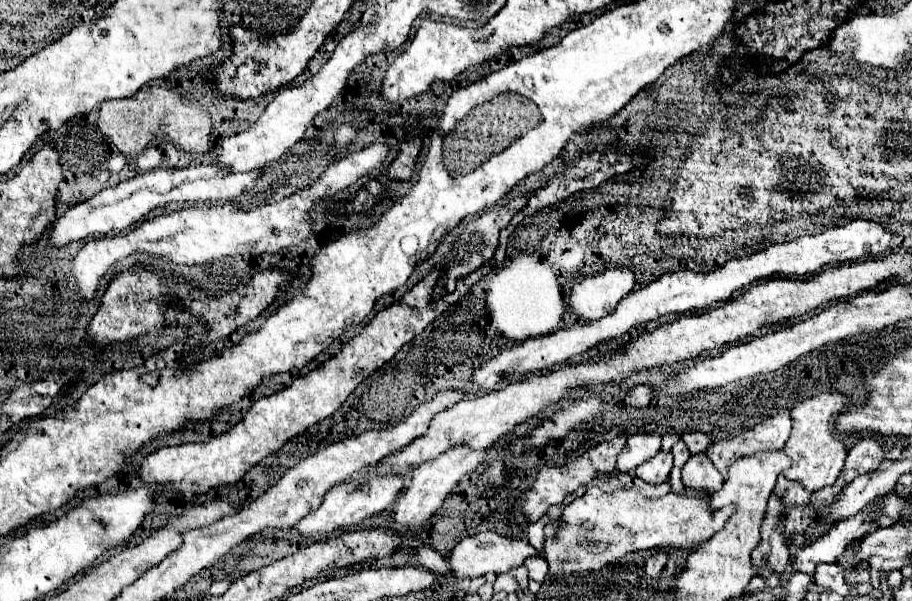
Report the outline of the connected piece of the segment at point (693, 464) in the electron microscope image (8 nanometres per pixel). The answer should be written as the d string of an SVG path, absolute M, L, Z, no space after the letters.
M704 452L690 456L690 460L682 468L682 482L686 488L704 490L704 492L718 492L722 488L724 478L714 468L714 464L708 460Z

